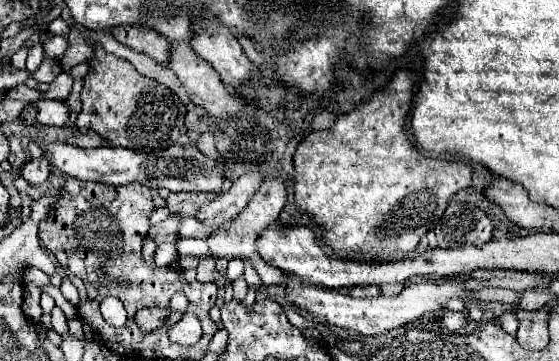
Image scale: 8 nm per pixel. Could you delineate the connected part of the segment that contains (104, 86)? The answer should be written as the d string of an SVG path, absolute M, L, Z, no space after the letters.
M94 46L96 56L90 60L92 70L84 78L80 92L82 112L78 114L78 128L88 128L106 138L110 146L128 148L136 152L156 152L172 146L184 126L186 106L178 102L178 96L164 90L158 82L142 76L136 68L118 56Z

